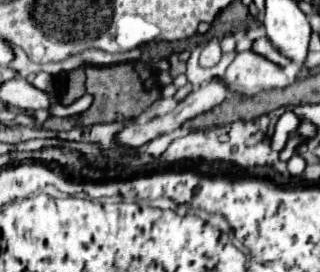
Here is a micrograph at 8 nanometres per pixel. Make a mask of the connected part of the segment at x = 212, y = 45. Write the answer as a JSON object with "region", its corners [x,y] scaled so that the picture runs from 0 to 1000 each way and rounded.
{"region":[[[656,147],[656,154],[638,169],[638,184],[631,184],[619,228],[625,228],[625,243],[656,250],[656,243],[675,243],[675,235],[681,235],[688,206],[694,206],[694,184],[688,184],[681,147]]]}

